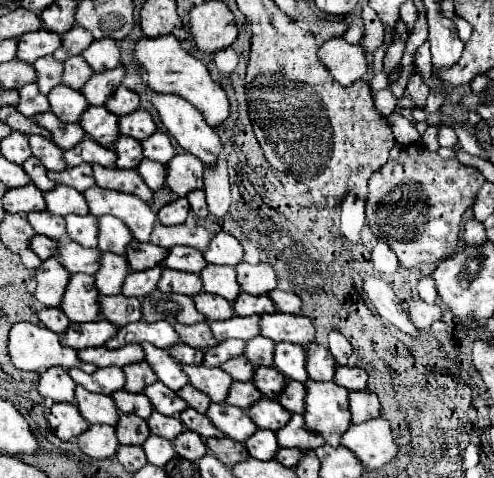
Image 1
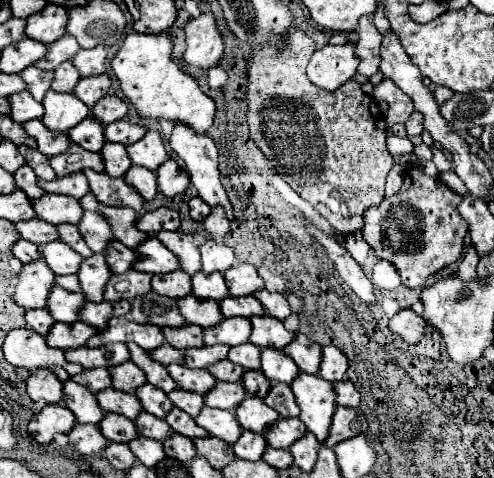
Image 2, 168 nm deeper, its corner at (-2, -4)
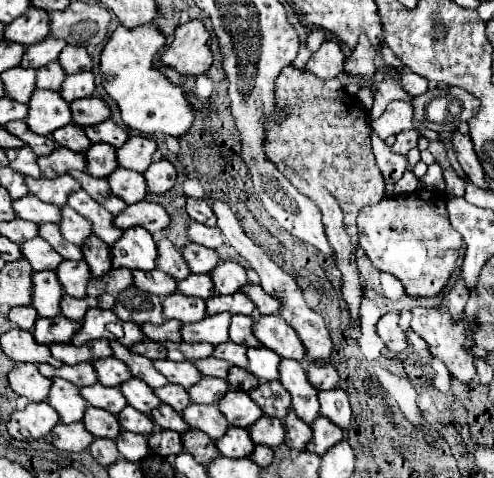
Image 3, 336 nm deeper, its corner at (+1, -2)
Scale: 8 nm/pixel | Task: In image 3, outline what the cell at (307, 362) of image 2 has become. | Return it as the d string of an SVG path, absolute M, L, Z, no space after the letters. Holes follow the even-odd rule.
M261 314L259 320L253 324L253 334L265 348L273 350L281 358L305 358L301 340L297 338L297 334L293 334L293 328L279 314Z

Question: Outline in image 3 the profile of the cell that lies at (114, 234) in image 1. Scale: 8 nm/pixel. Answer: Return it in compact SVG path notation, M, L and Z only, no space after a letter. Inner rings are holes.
M63 206L61 208L61 222L59 222L59 230L65 236L65 240L81 246L81 242L85 242L85 238L91 234L89 230L89 222L85 222L81 218L81 214L77 214L71 206Z

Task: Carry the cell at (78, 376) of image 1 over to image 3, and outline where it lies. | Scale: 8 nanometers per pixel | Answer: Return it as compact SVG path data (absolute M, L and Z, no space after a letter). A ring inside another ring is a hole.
M79 362L73 366L61 366L61 368L53 368L53 366L45 366L45 364L37 364L37 370L45 376L45 378L65 378L69 382L73 382L77 388L83 386L91 386L97 382L97 376L93 374L93 366L89 362Z

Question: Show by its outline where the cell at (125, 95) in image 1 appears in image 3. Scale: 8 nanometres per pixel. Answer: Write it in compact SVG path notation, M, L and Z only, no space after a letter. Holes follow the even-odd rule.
M101 98L73 100L69 104L69 108L71 108L71 114L73 114L73 122L79 124L81 128L99 124L99 122L103 122L103 120L107 120L111 116L109 106Z

